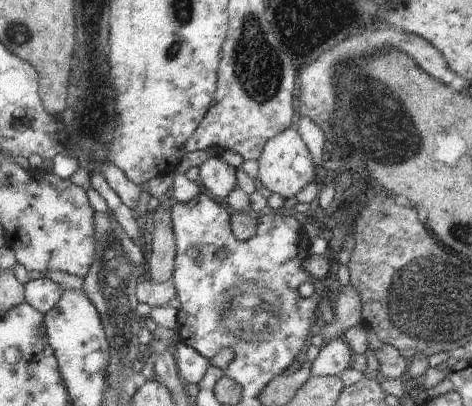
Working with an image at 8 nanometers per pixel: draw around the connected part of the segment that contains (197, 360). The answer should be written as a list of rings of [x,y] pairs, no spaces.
[[[182,341],[176,346],[172,346],[171,349],[184,382],[186,384],[199,384],[210,366],[209,360]]]

